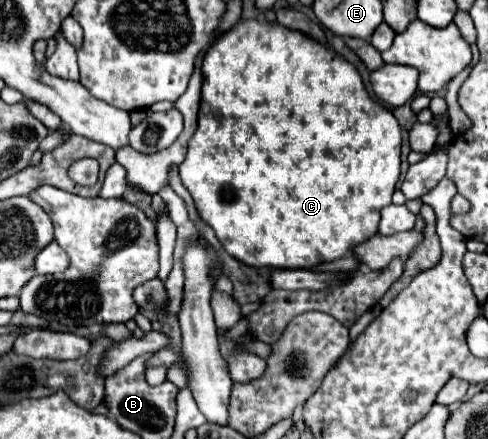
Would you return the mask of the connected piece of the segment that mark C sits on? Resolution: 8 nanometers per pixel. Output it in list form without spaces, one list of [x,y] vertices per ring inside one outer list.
[[[255,18],[239,20],[233,28],[221,32],[205,50],[203,64],[203,90],[201,90],[201,106],[199,106],[199,126],[189,140],[189,152],[185,162],[179,166],[179,176],[183,186],[191,192],[195,200],[195,208],[199,216],[209,224],[217,238],[221,240],[227,254],[249,266],[267,266],[267,268],[305,268],[323,262],[331,262],[335,258],[343,258],[351,254],[353,246],[361,244],[377,234],[379,212],[381,208],[391,204],[391,196],[396,190],[401,166],[401,128],[391,110],[383,108],[367,94],[357,68],[341,58],[337,52],[317,42],[309,34],[299,30],[291,30],[277,22],[259,22]]]

